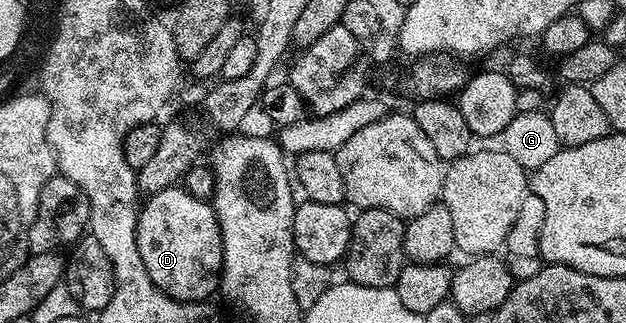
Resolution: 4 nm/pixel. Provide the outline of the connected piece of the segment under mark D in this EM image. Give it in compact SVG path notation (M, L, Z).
M184 189L158 193L131 220L132 244L142 265L142 273L162 294L175 299L207 300L213 294L220 264L220 241L207 202L196 199Z

